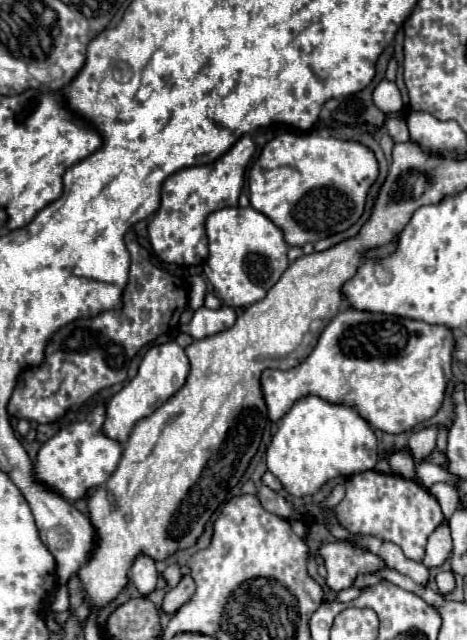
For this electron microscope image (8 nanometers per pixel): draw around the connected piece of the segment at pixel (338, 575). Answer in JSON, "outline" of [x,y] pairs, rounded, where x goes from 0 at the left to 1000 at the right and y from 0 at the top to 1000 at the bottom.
{"outline":[[[749,847],[690,850],[685,869],[694,872],[702,891],[698,913],[711,922],[741,922],[758,913],[762,900],[801,897],[827,888],[822,875],[809,866],[797,866],[792,859]]]}

